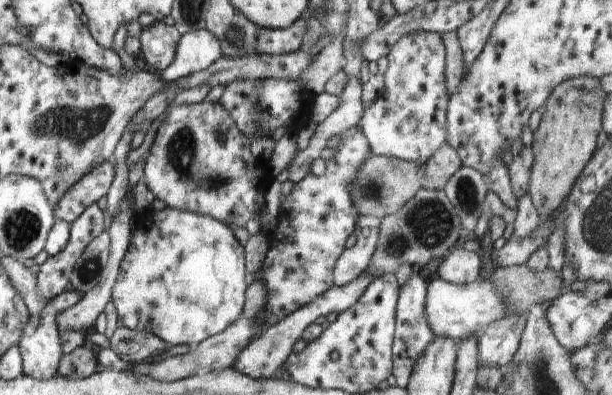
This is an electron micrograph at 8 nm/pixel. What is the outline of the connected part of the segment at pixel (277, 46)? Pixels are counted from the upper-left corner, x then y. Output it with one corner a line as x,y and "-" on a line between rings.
300,17
286,29
258,28
256,53
282,55
298,51
306,25
307,19

